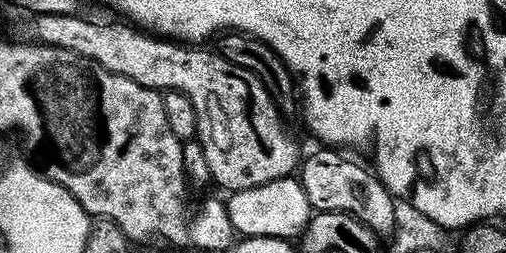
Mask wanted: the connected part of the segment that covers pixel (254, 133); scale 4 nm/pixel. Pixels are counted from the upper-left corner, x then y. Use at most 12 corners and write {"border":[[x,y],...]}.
{"border":[[35,16],[33,39],[192,98],[210,179],[289,176],[298,144],[253,68],[126,22]]}

